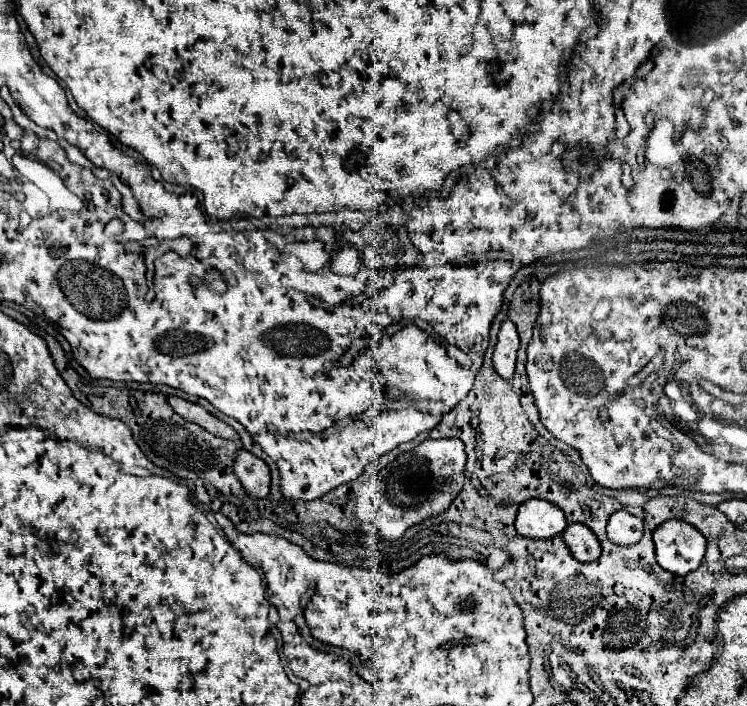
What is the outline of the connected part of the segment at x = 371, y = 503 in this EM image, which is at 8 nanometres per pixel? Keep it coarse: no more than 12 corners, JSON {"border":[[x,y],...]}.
{"border":[[426,439],[362,483],[388,541],[462,491],[460,439]]}

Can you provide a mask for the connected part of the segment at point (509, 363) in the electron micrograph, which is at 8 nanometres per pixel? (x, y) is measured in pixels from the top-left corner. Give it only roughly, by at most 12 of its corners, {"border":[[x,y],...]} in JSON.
{"border":[[502,321],[494,347],[494,369],[512,379],[520,347],[516,325]]}

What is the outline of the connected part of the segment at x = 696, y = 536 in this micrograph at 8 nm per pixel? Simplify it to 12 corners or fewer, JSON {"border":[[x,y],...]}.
{"border":[[680,519],[654,531],[658,563],[674,575],[696,571],[704,535]]}

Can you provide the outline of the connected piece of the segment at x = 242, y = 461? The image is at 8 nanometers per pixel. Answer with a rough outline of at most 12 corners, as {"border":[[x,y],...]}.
{"border":[[240,449],[234,473],[252,497],[270,491],[270,469]]}

